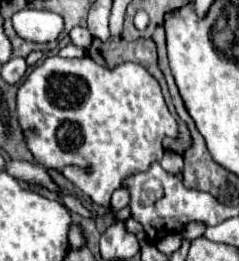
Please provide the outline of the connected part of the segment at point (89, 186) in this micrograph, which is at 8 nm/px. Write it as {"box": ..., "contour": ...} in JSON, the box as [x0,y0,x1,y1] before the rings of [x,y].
{"box":[17,56,177,208],"contour":[[[49,56],[33,66],[17,92],[17,118],[23,130],[33,128],[37,132],[25,134],[25,142],[33,156],[43,166],[65,174],[83,194],[103,208],[111,208],[111,194],[127,176],[147,172],[153,162],[163,158],[161,140],[165,136],[177,136],[177,122],[163,100],[161,88],[141,64],[125,62],[109,70],[93,62],[89,56],[73,60]]]}

